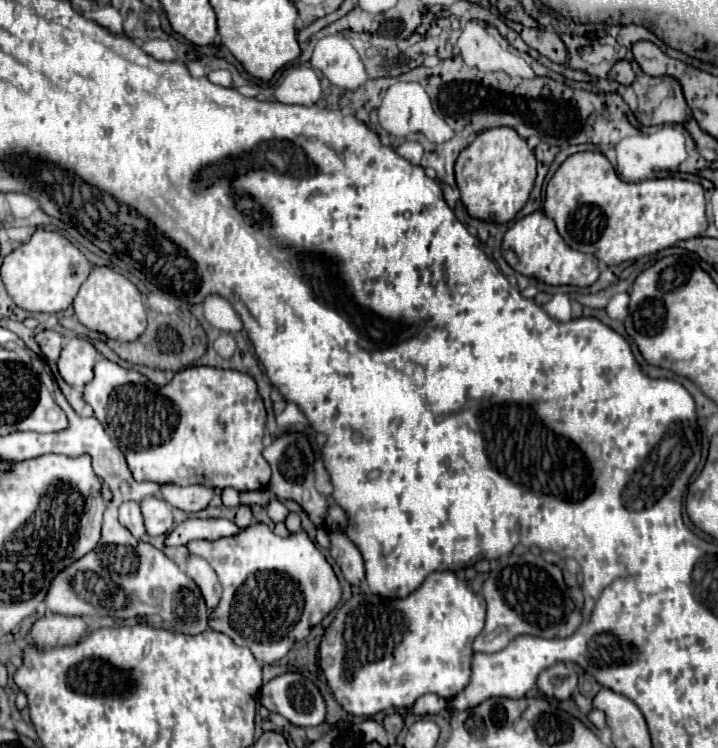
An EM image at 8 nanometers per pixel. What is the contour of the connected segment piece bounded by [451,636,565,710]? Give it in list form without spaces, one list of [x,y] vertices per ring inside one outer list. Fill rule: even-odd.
[[[517,636],[511,640],[507,648],[494,654],[477,652],[473,655],[471,663],[471,682],[463,692],[451,700],[451,706],[455,710],[467,710],[475,708],[475,704],[481,704],[491,697],[523,698],[527,690],[531,690],[537,682],[537,676],[541,670],[553,666],[555,662],[565,662],[565,642],[561,652],[561,642],[535,638],[535,636]]]

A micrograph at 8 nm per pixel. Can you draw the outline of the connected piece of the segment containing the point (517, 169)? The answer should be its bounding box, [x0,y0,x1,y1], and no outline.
[455,128,537,224]

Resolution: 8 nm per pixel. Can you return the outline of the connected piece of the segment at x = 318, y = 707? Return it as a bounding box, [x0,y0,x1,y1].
[259,672,325,726]

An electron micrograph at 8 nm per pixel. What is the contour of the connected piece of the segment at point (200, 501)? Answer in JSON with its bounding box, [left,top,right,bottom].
[161,484,211,512]

